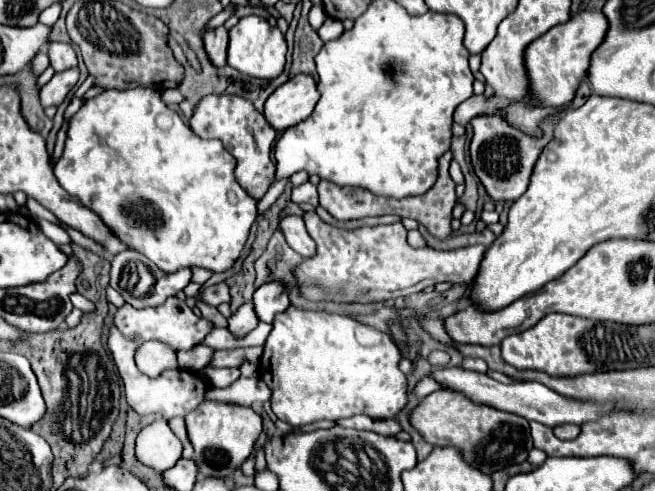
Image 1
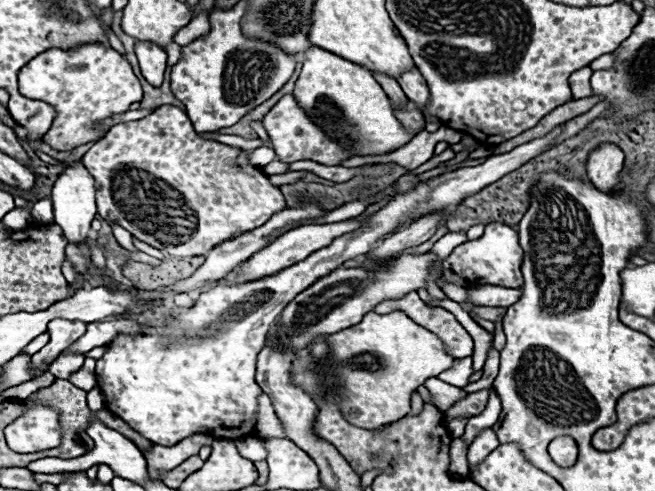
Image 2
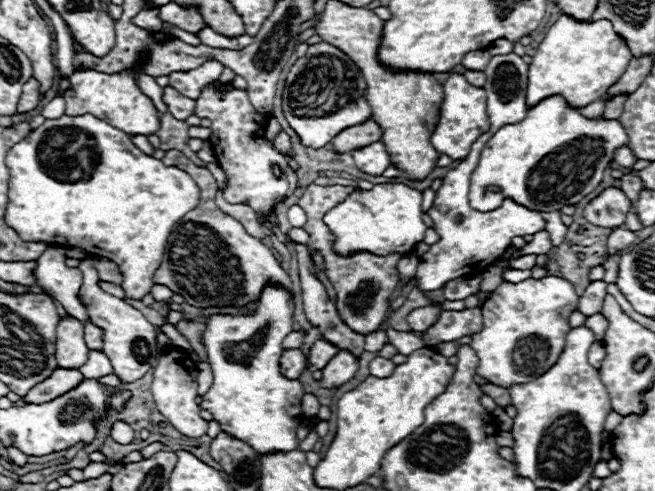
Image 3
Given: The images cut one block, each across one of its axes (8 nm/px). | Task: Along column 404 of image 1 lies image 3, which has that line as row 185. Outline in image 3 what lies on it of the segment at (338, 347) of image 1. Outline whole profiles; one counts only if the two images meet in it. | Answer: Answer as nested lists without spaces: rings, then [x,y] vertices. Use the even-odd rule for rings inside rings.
[[[376,184],[372,190],[362,190],[360,194],[356,192],[352,194],[352,198],[332,208],[332,212],[326,214],[324,222],[336,234],[334,250],[338,254],[352,254],[356,250],[368,250],[372,254],[392,254],[392,252],[408,254],[414,250],[418,242],[424,240],[424,234],[428,230],[422,220],[422,194],[404,184]]]

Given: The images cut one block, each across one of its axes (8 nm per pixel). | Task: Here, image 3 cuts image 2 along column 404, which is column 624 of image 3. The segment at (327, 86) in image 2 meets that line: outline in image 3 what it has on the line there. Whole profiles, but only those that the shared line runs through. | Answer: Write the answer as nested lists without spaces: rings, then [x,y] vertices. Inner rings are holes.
[[[544,98],[538,106],[528,110],[522,122],[500,128],[488,140],[482,150],[480,162],[472,174],[470,205],[480,212],[490,212],[496,210],[506,198],[512,198],[516,204],[538,212],[552,212],[560,210],[562,206],[572,206],[602,182],[602,174],[610,166],[614,150],[624,144],[628,144],[628,134],[618,120],[588,120],[578,110],[564,104],[564,98]],[[488,186],[496,186],[498,192],[486,190]]]

